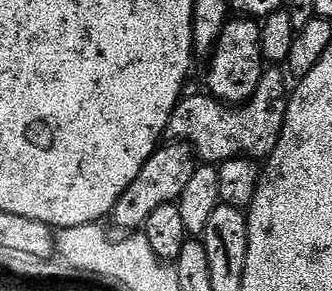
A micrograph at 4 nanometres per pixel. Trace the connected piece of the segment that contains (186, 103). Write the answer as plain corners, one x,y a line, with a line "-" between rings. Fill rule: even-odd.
266,70
257,82
253,94
236,105
230,105
212,94
204,94
186,94
178,102
169,117
168,134
171,133
178,135
181,139
186,139
186,141
181,141
188,144
190,148
193,146
201,155
229,157
234,153
249,153
252,147
259,146
268,137
272,127
274,130
279,119
279,112
287,99
287,87
285,91
285,79
279,72

